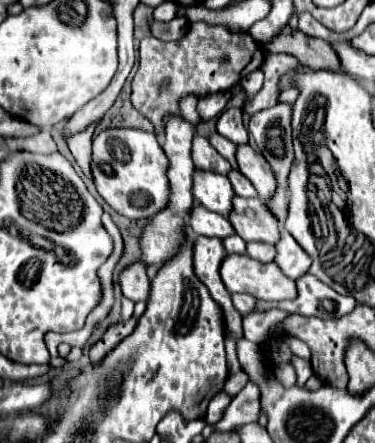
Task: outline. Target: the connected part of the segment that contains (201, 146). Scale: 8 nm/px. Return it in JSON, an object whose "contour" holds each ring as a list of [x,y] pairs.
{"contour":[[[196,135],[192,143],[192,161],[198,169],[208,169],[208,171],[224,173],[224,175],[228,175],[228,171],[232,169],[232,165],[228,165],[228,161],[220,157],[220,153],[212,149],[212,145],[208,145],[208,139],[200,135]]]}

